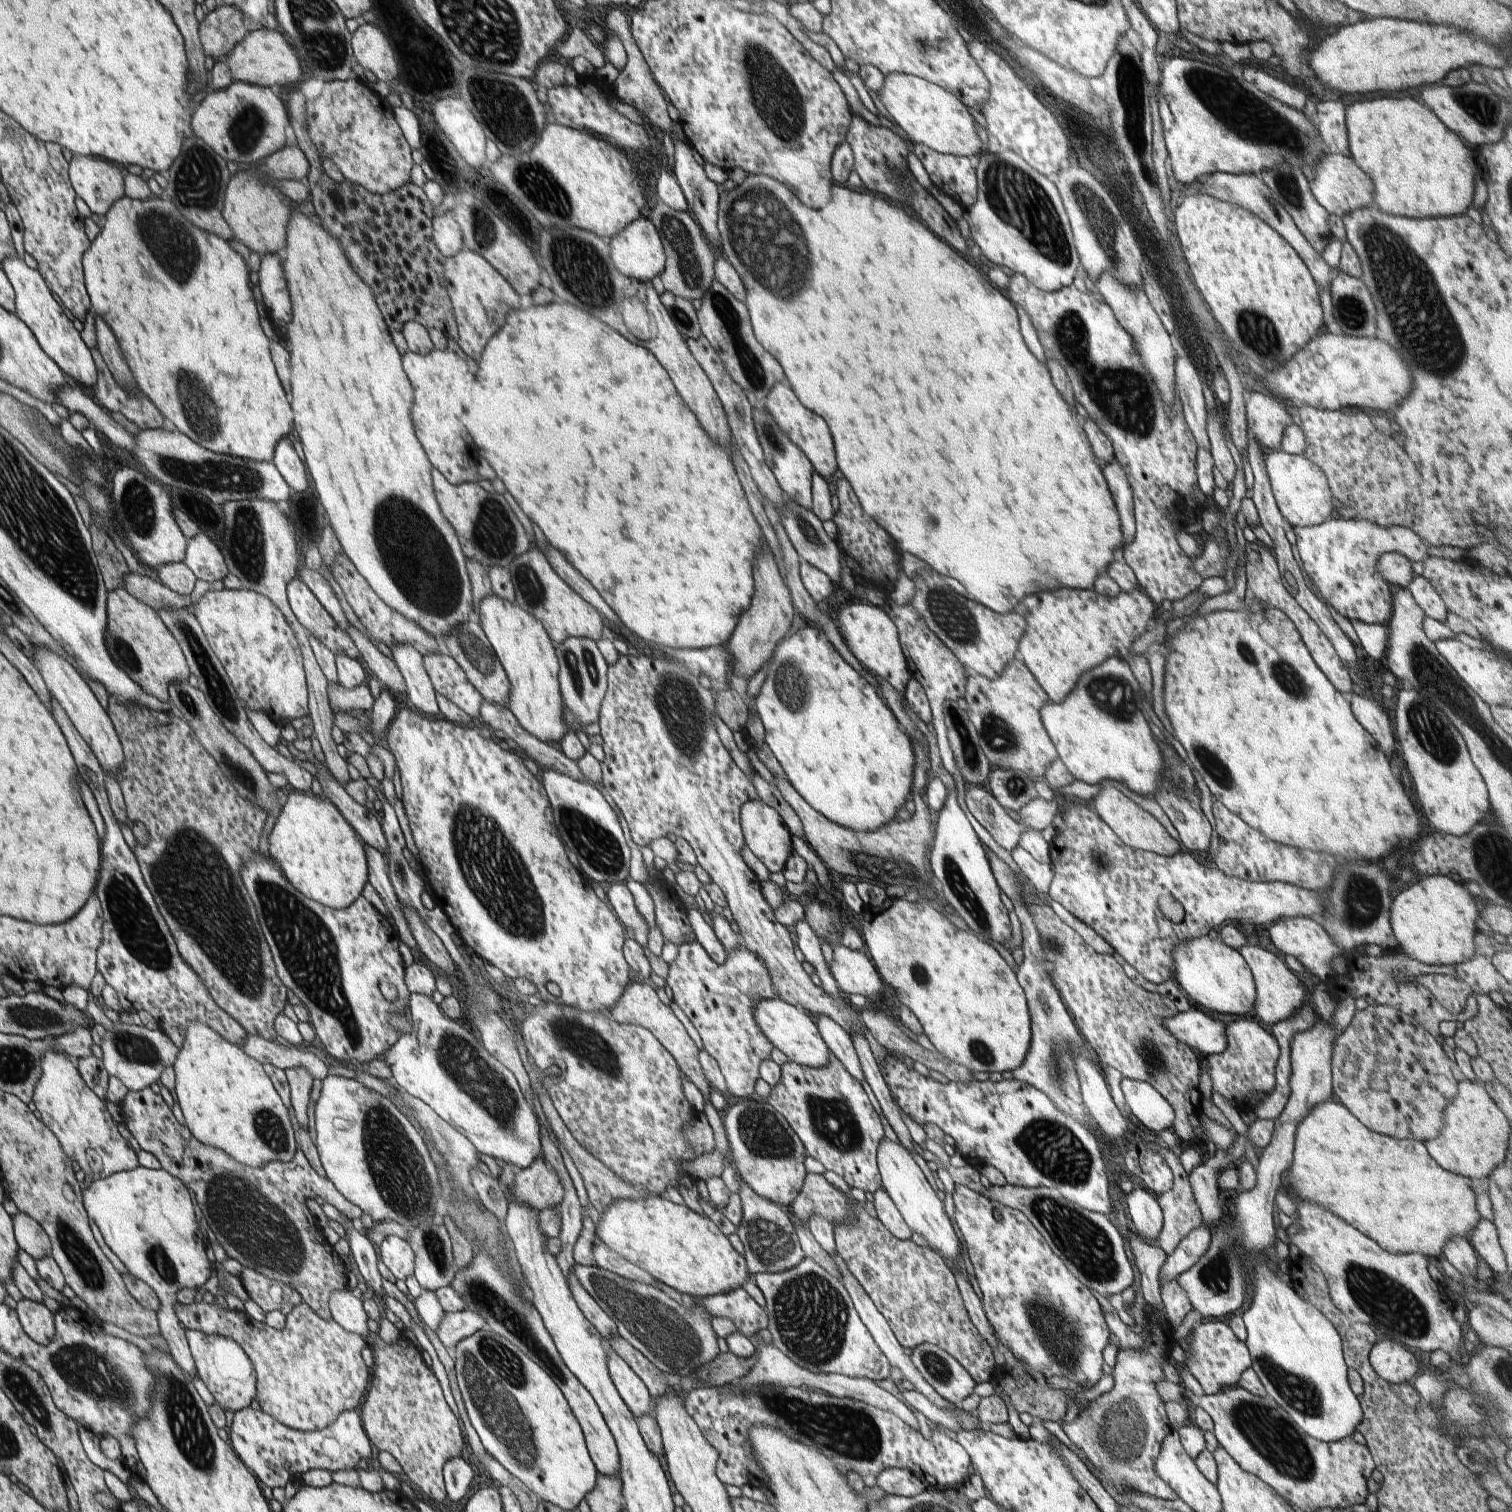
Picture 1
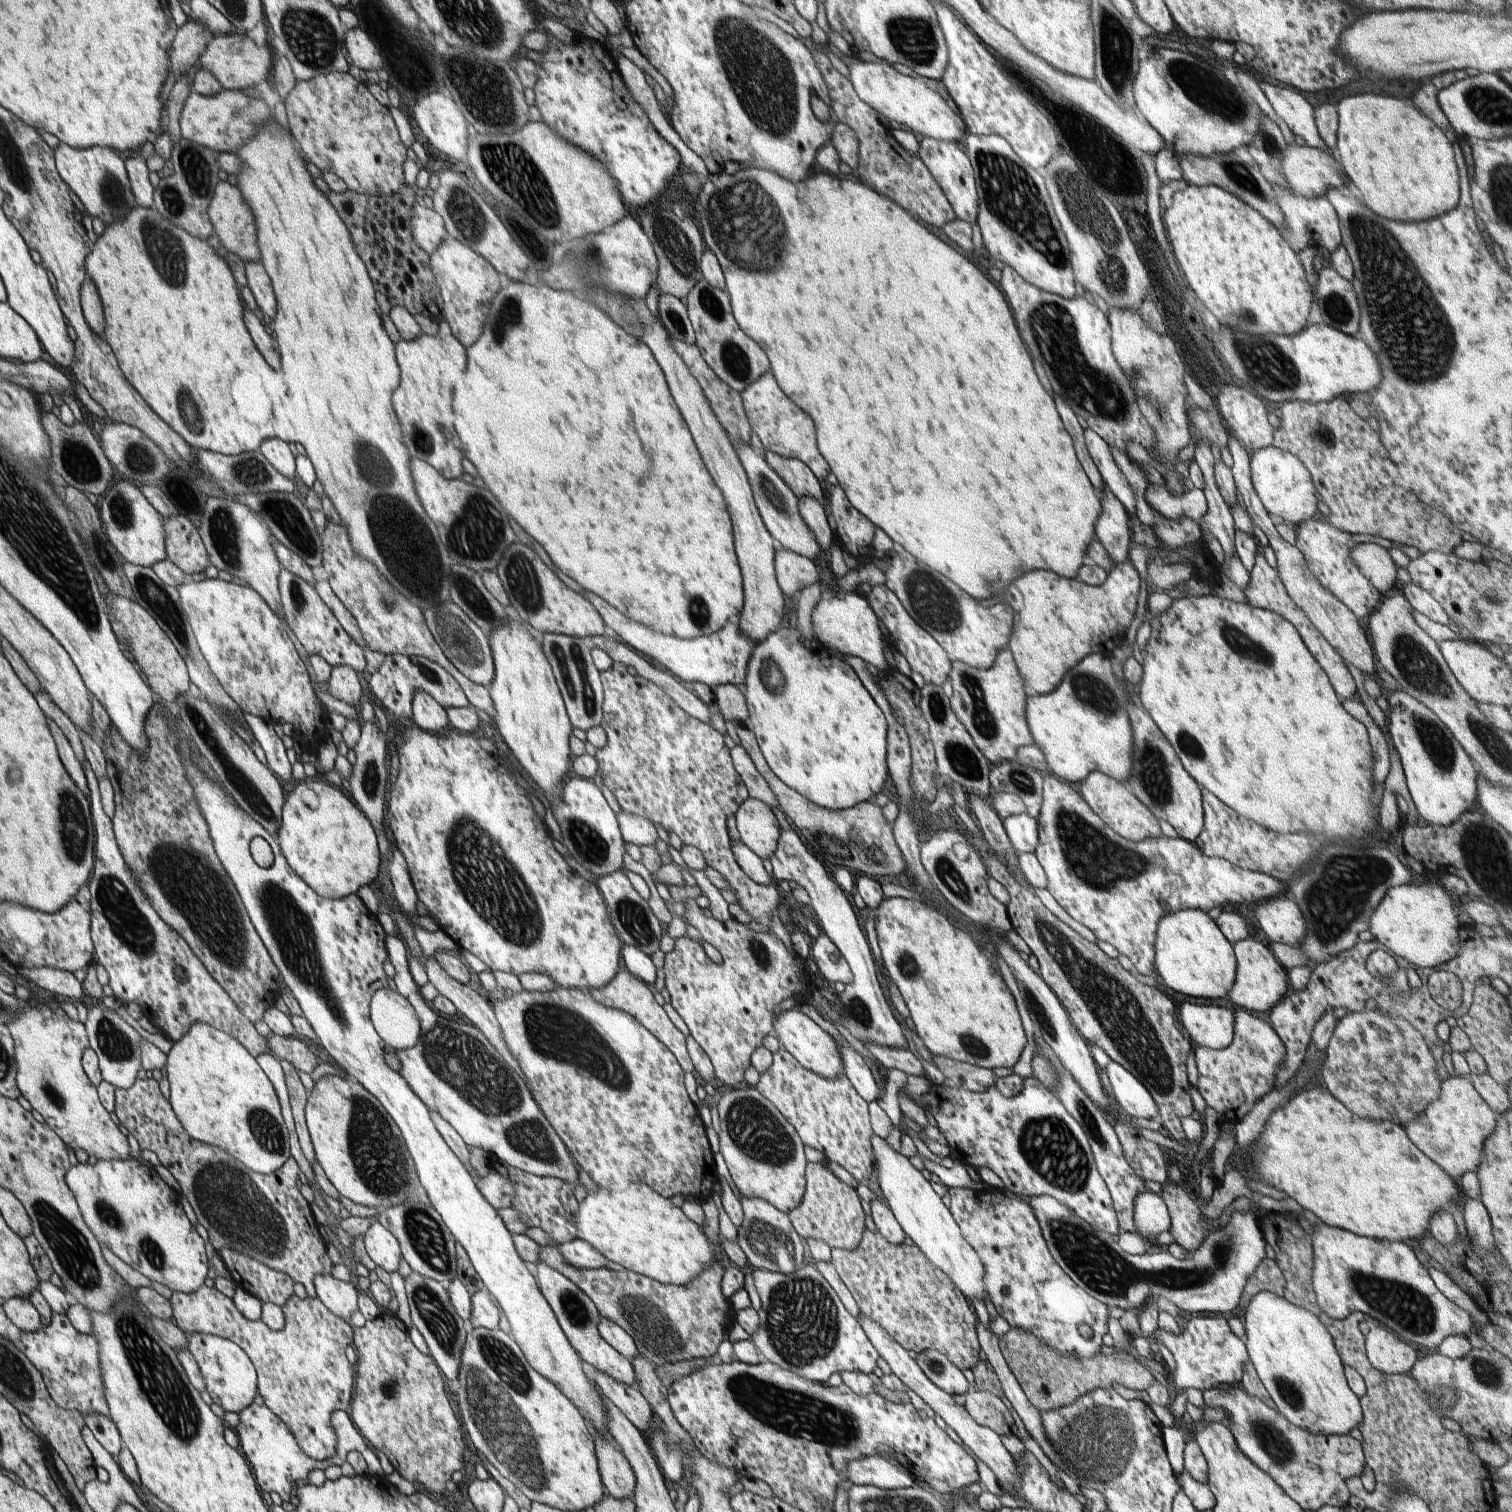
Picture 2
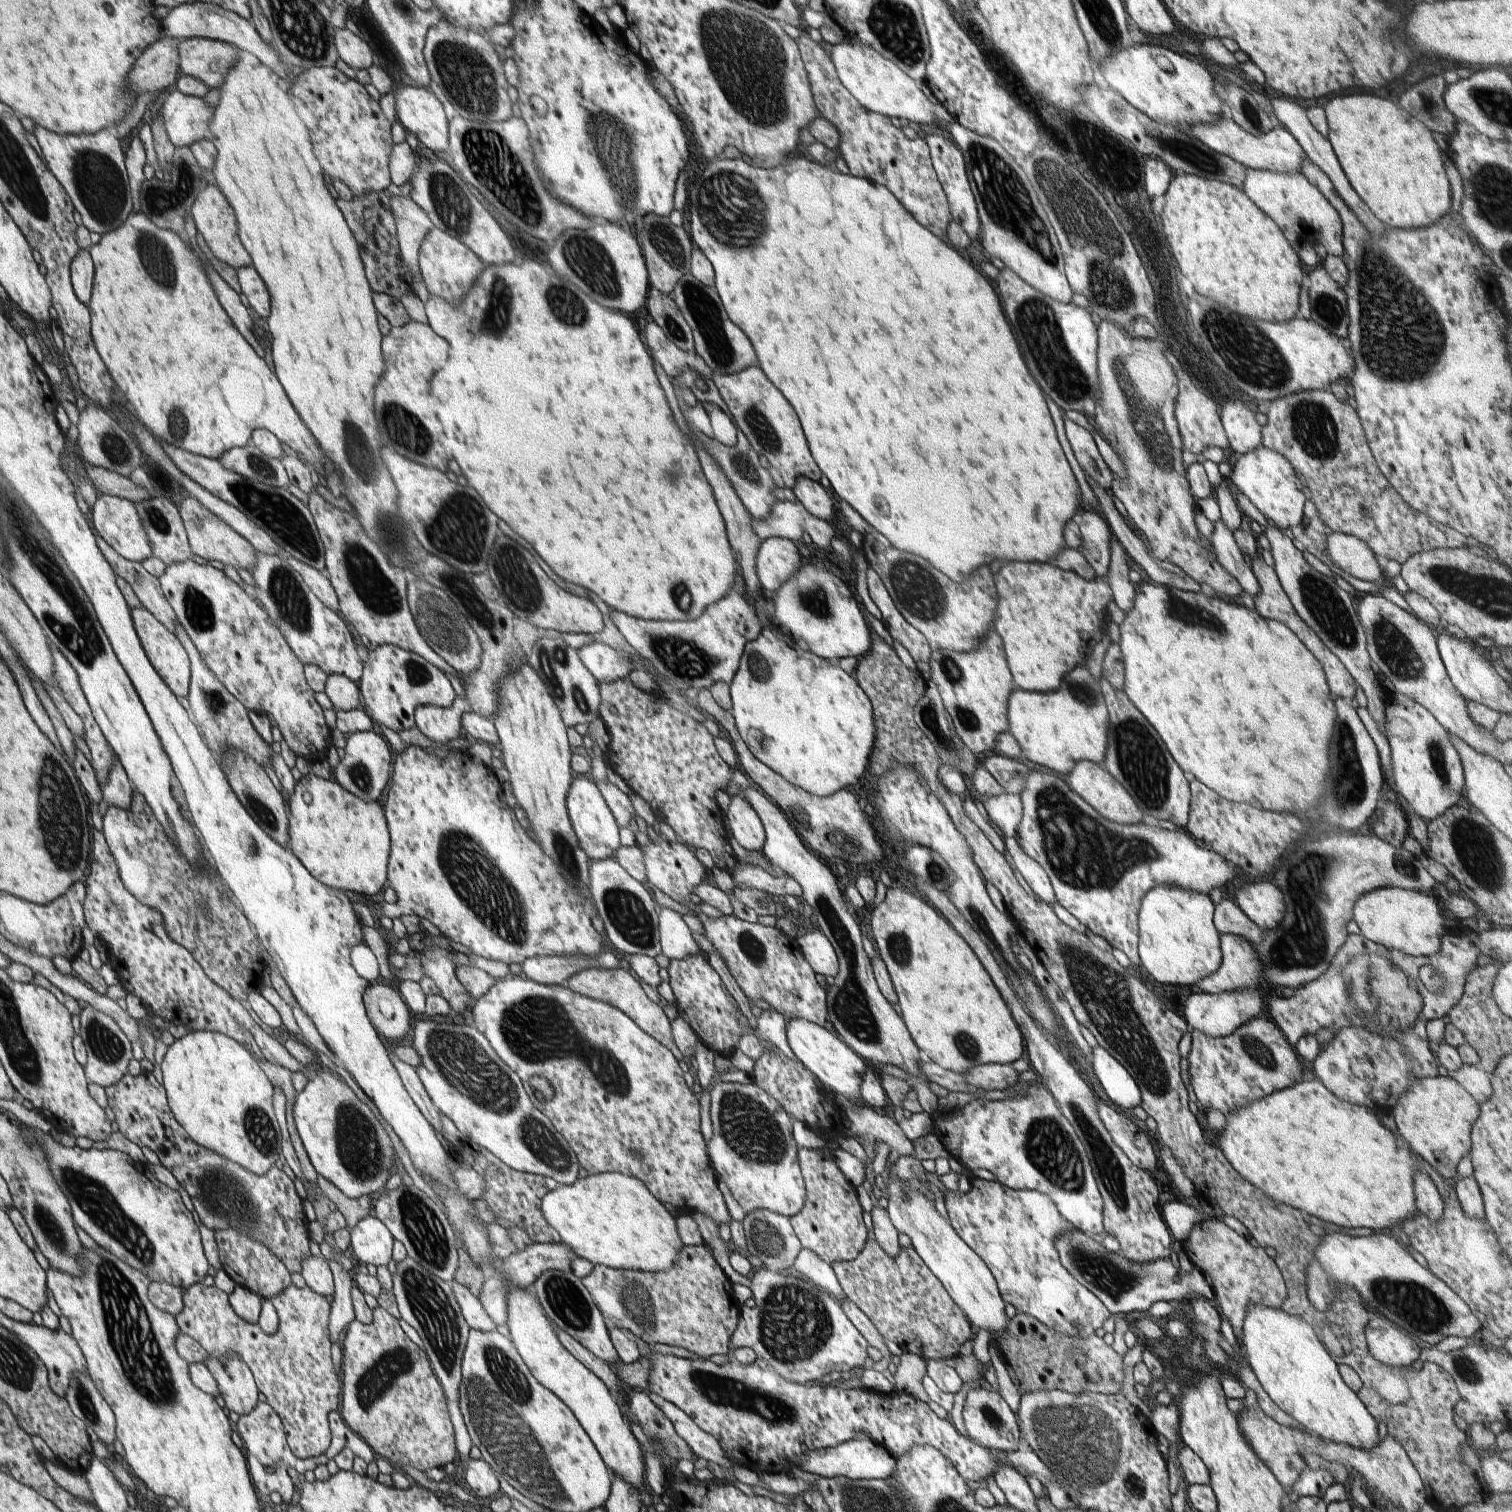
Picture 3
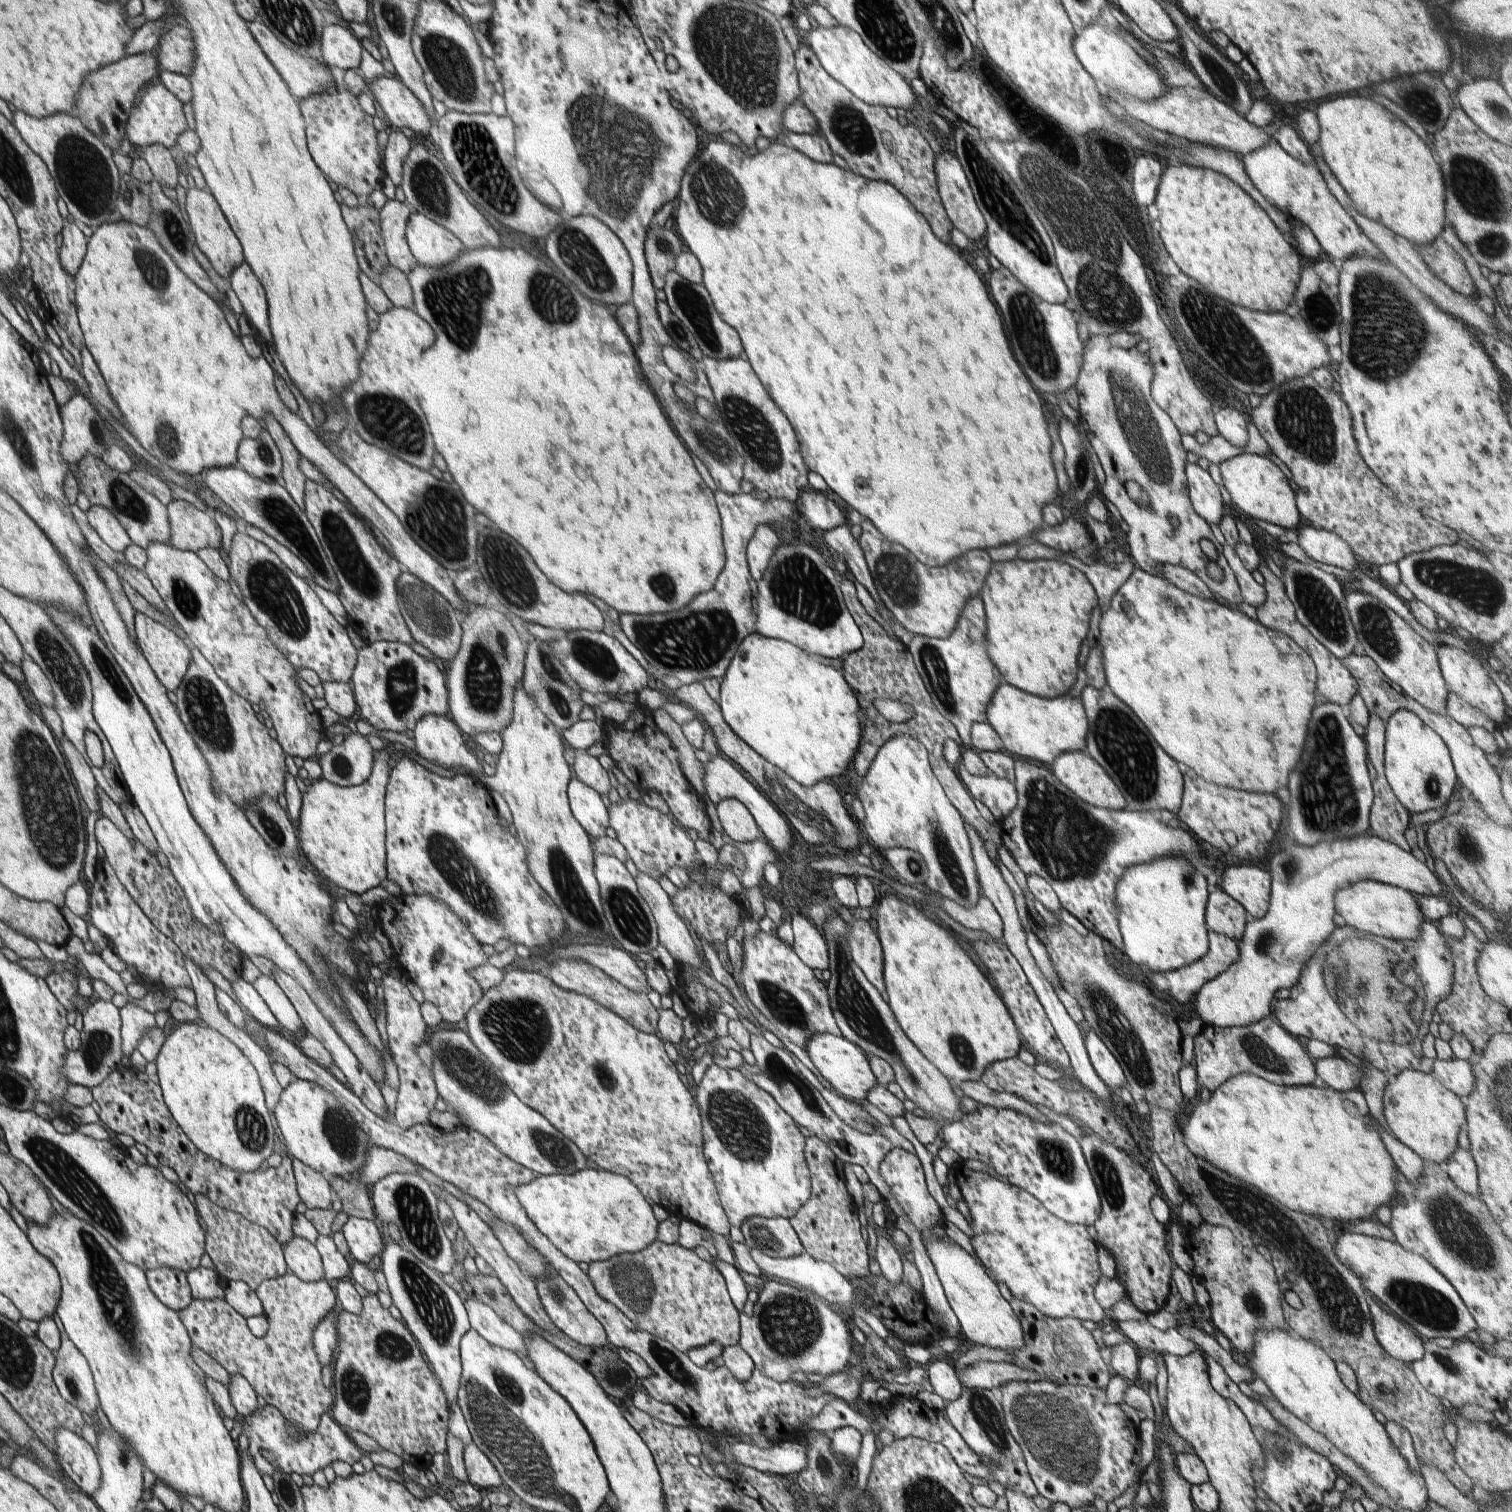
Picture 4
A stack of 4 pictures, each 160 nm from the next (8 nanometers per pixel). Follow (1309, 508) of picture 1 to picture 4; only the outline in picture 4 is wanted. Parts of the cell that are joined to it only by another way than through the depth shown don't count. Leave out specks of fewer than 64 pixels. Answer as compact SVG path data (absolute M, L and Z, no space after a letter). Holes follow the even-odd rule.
M1240 453L1219 465L1222 475L1221 486L1230 493L1235 510L1244 517L1265 520L1285 529L1295 529L1302 519L1295 500L1295 492L1284 472L1265 454Z

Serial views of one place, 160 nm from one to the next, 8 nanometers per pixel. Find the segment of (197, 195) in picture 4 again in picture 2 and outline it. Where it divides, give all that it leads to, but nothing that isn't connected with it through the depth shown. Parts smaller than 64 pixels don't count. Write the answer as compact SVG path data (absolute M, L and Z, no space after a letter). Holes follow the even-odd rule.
M220 182L216 186L216 190L214 190L210 201L208 214L215 228L216 236L230 252L241 256L246 262L260 260L260 250L258 250L258 244L256 244L254 214L250 210L248 202L244 202L242 192L234 184Z

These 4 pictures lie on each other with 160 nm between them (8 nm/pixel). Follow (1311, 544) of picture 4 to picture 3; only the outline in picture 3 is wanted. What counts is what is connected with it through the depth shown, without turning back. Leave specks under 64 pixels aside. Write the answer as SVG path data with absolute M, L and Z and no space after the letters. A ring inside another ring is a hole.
M1332 533L1327 538L1327 551L1330 560L1350 576L1356 576L1364 582L1384 583L1386 575L1366 541L1354 535Z

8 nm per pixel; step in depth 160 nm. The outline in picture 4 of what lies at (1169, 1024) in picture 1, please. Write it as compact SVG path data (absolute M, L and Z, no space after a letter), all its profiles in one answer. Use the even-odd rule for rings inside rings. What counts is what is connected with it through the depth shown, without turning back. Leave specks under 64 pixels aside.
M1362 833L1360 836L1352 838L1339 838L1332 840L1332 842L1328 842L1328 844L1326 844L1326 842L1316 843L1315 845L1309 847L1297 843L1294 838L1290 838L1290 842L1286 844L1285 840L1284 848L1282 848L1282 850L1280 850L1280 852L1278 852L1278 854L1276 854L1272 860L1270 860L1269 868L1271 874L1271 899L1269 907L1267 908L1266 916L1258 919L1250 919L1248 924L1245 926L1245 932L1242 935L1242 938L1237 943L1239 946L1238 960L1236 960L1234 964L1231 964L1230 968L1227 968L1222 974L1219 974L1217 977L1214 977L1212 980L1209 980L1206 984L1204 984L1204 986L1202 986L1202 988L1194 996L1192 1004L1194 1005L1196 1012L1200 1020L1202 1020L1204 1026L1210 1025L1220 1028L1241 1027L1258 1022L1270 1014L1270 1010L1272 1010L1272 998L1275 996L1274 994L1276 994L1280 988L1291 989L1299 981L1301 975L1305 973L1306 963L1331 937L1334 929L1337 927L1334 923L1334 914L1337 913L1337 910L1335 909L1335 894L1340 889L1345 889L1346 887L1360 881L1378 881L1403 888L1408 892L1414 893L1416 896L1434 896L1442 892L1442 884L1440 884L1442 880L1440 880L1440 878L1438 878L1436 874L1434 874L1434 872L1432 872L1432 870L1426 866L1426 863L1422 863L1420 860L1416 859L1410 850L1404 850L1397 844L1381 839L1380 837L1377 837L1371 833Z

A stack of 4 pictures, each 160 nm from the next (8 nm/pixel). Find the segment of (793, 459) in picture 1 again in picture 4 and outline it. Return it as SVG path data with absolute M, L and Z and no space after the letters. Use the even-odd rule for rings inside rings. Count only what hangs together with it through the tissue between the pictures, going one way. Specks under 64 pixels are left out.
M814 488L802 491L796 503L799 514L810 528L828 530L848 522L848 517L842 508Z

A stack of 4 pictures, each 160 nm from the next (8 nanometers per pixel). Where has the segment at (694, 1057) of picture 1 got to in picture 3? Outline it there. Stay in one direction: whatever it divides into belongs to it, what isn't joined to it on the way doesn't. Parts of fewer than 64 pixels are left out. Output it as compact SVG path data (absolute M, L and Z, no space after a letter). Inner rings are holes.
M626 966L615 968L614 970L608 970L606 967L584 969L569 977L565 985L573 989L574 992L617 1006L642 1029L645 1029L650 1036L658 1039L667 1047L674 1044L673 1028L670 1028L670 1020L668 1020L668 1016L664 1014L662 1006L660 1006L660 1003L652 1002L652 1000L646 996L646 992L642 990L640 982L634 978L633 972Z

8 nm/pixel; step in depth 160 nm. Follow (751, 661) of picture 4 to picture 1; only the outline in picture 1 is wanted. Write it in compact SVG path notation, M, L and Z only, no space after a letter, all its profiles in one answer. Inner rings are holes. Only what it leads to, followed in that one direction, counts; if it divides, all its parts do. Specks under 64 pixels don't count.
M809 626L796 632L775 648L773 657L766 664L768 677L760 688L758 696L755 697L756 710L758 710L760 720L765 728L766 742L782 765L790 784L814 810L821 812L828 820L853 831L866 833L882 828L883 825L894 821L896 812L900 808L904 808L906 801L912 798L910 793L912 792L912 774L914 774L916 758L914 757L911 738L902 732L898 719L882 696L879 695L879 692L866 680L865 676L860 675L846 662L846 659L833 647L822 629Z

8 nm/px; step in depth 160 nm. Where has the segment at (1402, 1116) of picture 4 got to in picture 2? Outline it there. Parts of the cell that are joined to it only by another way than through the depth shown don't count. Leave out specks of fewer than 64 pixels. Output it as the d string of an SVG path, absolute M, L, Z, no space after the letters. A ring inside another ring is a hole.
M1449 1076L1441 1082L1439 1096L1404 1130L1412 1143L1458 1182L1464 1173L1477 1172L1485 1140L1497 1128L1497 1115L1468 1077Z

